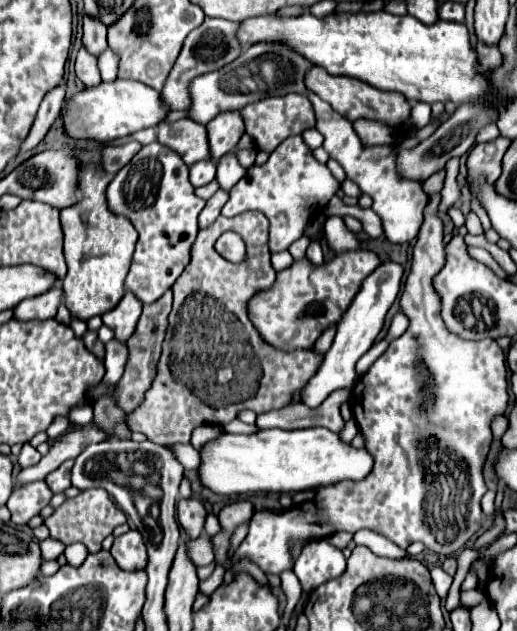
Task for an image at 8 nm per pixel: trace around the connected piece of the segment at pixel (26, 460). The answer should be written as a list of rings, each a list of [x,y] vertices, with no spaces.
[[[24,444],[22,452],[20,452],[20,456],[18,456],[18,462],[20,462],[20,466],[22,466],[22,468],[26,468],[26,466],[36,464],[40,458],[42,458],[42,456],[40,456],[40,452],[38,452],[34,446]]]

